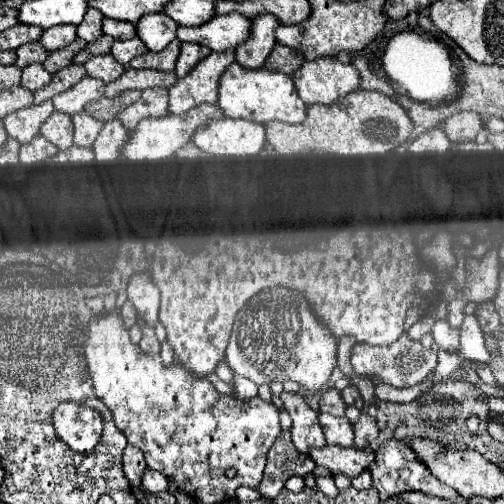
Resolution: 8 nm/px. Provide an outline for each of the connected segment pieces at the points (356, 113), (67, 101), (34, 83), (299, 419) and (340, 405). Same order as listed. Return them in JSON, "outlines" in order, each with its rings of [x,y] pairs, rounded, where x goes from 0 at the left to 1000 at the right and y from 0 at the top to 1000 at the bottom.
{"outlines":[[[[702,179],[687,187],[679,198],[639,210],[619,206],[607,214],[607,238],[599,246],[567,246],[567,242],[532,242],[528,282],[556,310],[591,310],[607,302],[639,302],[651,310],[679,313],[726,313],[726,310],[762,310],[774,298],[790,294],[806,282],[817,262],[817,242],[806,218],[746,179]]],[[[167,151],[155,167],[147,167],[135,183],[123,183],[119,190],[107,190],[107,214],[127,226],[151,226],[163,218],[167,206],[194,198],[206,190],[206,163]]],[[[60,127],[60,131],[52,131],[52,135],[44,139],[44,163],[40,163],[40,167],[44,167],[52,179],[71,183],[75,175],[91,171],[99,155],[103,155],[103,147],[91,143],[91,135],[87,135],[83,127]]],[[[560,778],[556,794],[579,829],[579,873],[587,893],[607,901],[611,889],[647,885],[647,869],[631,837],[635,817],[615,810],[615,802],[587,778]]],[[[655,770],[639,782],[635,790],[635,817],[647,817],[647,821],[663,821],[663,825],[683,825],[687,817],[687,802],[675,786],[675,778],[667,770]]]]}

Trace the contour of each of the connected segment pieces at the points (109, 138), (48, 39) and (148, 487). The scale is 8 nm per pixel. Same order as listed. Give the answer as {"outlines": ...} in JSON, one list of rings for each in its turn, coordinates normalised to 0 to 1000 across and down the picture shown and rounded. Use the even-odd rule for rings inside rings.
{"outlines":[[[[230,234],[214,238],[183,290],[190,321],[214,325],[222,317],[234,317],[234,298],[238,286],[246,286],[246,270],[254,270],[254,258],[246,258]]],[[[123,48],[123,52],[107,52],[107,56],[87,60],[75,83],[95,103],[107,103],[107,99],[119,99],[119,95],[131,95],[135,87],[143,87],[147,75],[151,75],[151,52],[147,48]]],[[[290,929],[290,933],[282,937],[282,972],[302,976],[302,980],[325,976],[325,972],[333,972],[333,952],[329,952],[325,940]]]]}

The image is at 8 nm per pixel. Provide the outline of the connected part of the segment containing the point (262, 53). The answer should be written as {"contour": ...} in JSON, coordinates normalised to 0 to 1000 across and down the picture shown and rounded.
{"contour":[[[532,28],[504,32],[496,44],[500,44],[500,56],[496,56],[492,79],[468,91],[468,123],[480,135],[520,135],[528,111],[540,103],[548,87],[548,75],[540,71],[540,63],[552,48],[548,48],[548,36]]]}

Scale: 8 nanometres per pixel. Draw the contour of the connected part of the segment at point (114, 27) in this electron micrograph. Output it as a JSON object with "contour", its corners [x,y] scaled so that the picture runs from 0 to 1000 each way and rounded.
{"contour":[[[206,36],[202,44],[202,63],[210,71],[222,71],[226,79],[250,79],[270,71],[270,56],[262,44],[238,44],[238,40],[222,40],[222,36]]]}

